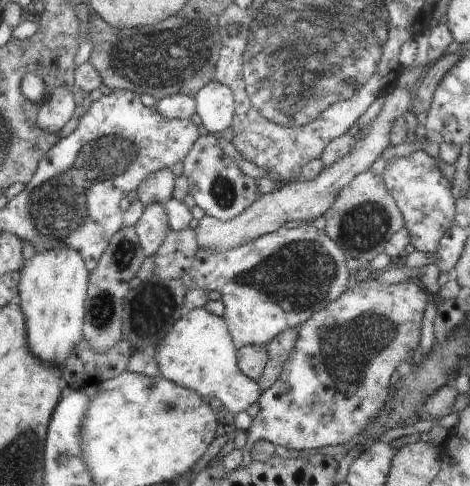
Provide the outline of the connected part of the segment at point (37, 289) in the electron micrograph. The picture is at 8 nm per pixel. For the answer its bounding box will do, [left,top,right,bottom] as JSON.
[17,246,89,368]

